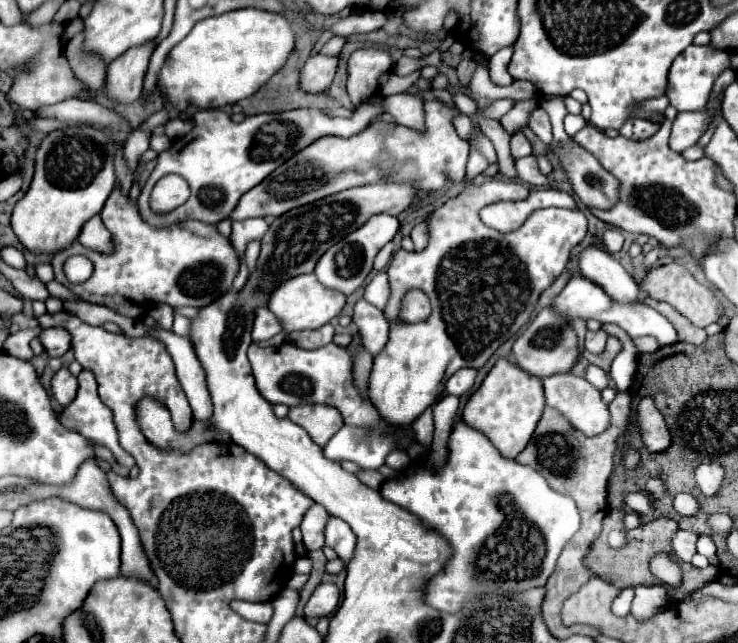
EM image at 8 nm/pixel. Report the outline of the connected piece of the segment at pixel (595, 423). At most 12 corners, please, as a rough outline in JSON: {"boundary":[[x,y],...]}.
{"boundary":[[584,377],[542,379],[556,407],[582,435],[608,427],[608,407]]}

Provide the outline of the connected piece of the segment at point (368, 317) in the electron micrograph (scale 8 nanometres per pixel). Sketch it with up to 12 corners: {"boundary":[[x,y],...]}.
{"boundary":[[360,299],[352,321],[364,349],[378,355],[388,341],[388,321]]}

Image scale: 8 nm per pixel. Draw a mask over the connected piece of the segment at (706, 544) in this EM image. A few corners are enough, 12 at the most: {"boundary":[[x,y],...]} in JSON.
{"boundary":[[710,535],[698,537],[698,553],[720,569],[716,546]]}

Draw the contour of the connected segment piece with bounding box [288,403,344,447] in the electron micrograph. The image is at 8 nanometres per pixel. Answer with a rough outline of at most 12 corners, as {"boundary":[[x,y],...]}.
{"boundary":[[328,405],[290,407],[288,419],[324,447],[344,425]]}

